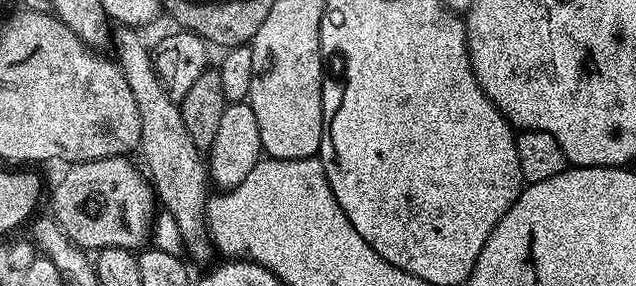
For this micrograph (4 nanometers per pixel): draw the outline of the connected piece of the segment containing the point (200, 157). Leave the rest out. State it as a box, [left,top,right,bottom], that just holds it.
[110,24,214,261]

